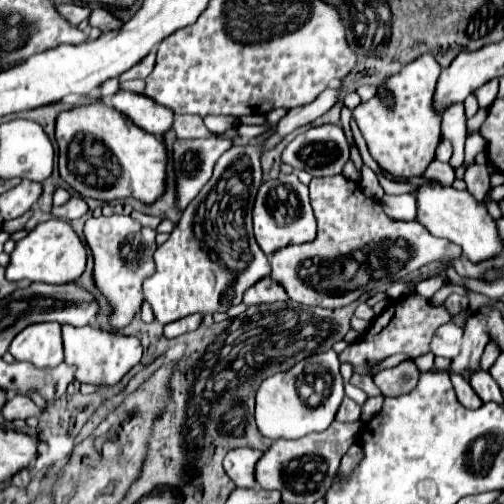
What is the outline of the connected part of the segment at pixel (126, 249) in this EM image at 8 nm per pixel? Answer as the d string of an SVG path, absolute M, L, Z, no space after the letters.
M91 216L85 222L83 234L93 252L95 288L109 302L109 306L111 306L109 324L117 332L117 330L129 326L141 314L141 306L145 302L143 282L145 282L145 278L149 278L151 272L155 272L153 252L157 248L157 244L155 244L157 232L151 228L143 228L131 216L109 216L109 218Z

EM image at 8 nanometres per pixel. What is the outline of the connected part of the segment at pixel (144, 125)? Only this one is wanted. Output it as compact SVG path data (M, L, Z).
M117 92L113 94L113 106L127 114L131 122L141 126L141 130L147 130L149 134L155 134L157 138L163 138L175 120L175 114L167 110L165 106L159 106L157 102L151 102L151 98L143 94L133 92Z

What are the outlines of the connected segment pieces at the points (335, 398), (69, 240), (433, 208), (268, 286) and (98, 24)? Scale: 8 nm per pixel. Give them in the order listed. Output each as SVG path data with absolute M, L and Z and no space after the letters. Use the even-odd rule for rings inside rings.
M335 350L315 354L311 358L305 358L299 364L295 364L291 370L277 372L277 374L273 374L261 382L261 386L257 390L257 408L255 408L257 428L265 438L271 438L271 440L279 440L279 438L299 440L311 432L327 430L329 424L335 420L335 412L337 412L343 396L345 396L345 392L343 392L343 380L339 374L339 356L335 354ZM307 366L323 366L325 370L329 370L329 374L333 378L333 388L331 388L329 398L325 398L317 408L309 408L305 404L305 400L299 398L299 392L297 392L297 376L301 372L305 372Z
M47 220L37 224L25 238L21 238L11 252L11 260L5 268L9 280L31 280L45 284L67 284L81 276L85 270L85 248L75 230L65 220Z
M425 180L427 184L417 186L413 192L417 200L417 220L427 226L427 230L439 238L447 238L449 242L463 248L463 254L471 262L487 260L503 250L503 244L497 236L495 220L489 216L483 202L475 200L467 190L457 190L453 186L443 186L437 180Z
M269 276L261 278L255 286L251 286L251 290L247 290L247 294L243 294L243 304L247 306L263 304L263 302L281 302L281 300L287 300L287 294Z
M95 8L89 16L89 26L99 28L101 32L111 32L111 30L119 30L119 26L123 26L123 24L105 8Z

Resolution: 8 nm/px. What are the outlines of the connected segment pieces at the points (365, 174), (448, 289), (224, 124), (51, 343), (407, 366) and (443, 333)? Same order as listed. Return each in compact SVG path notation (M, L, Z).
M363 164L361 170L362 178L359 182L361 190L367 194L367 198L375 198L375 200L381 200L385 196L385 192L381 186L375 172L371 170L367 165Z
M449 284L439 289L432 297L432 304L435 306L443 303L452 293L457 293L466 296L466 290L464 287L457 284Z
M211 116L211 118L205 118L205 126L207 126L211 132L223 134L223 132L227 132L229 128L239 126L239 122L237 122L237 118L227 118L227 116L215 118L215 116Z
M39 322L21 330L9 346L17 360L35 366L57 366L63 362L63 342L59 322Z
M405 360L401 364L397 364L395 368L375 374L373 380L385 398L395 398L395 396L411 392L417 386L419 376L421 376L421 372L415 366L415 362Z
M447 322L447 324L439 326L433 334L431 352L435 356L443 356L449 360L455 358L461 348L461 336L463 336L463 330L459 326L455 326L455 322Z

